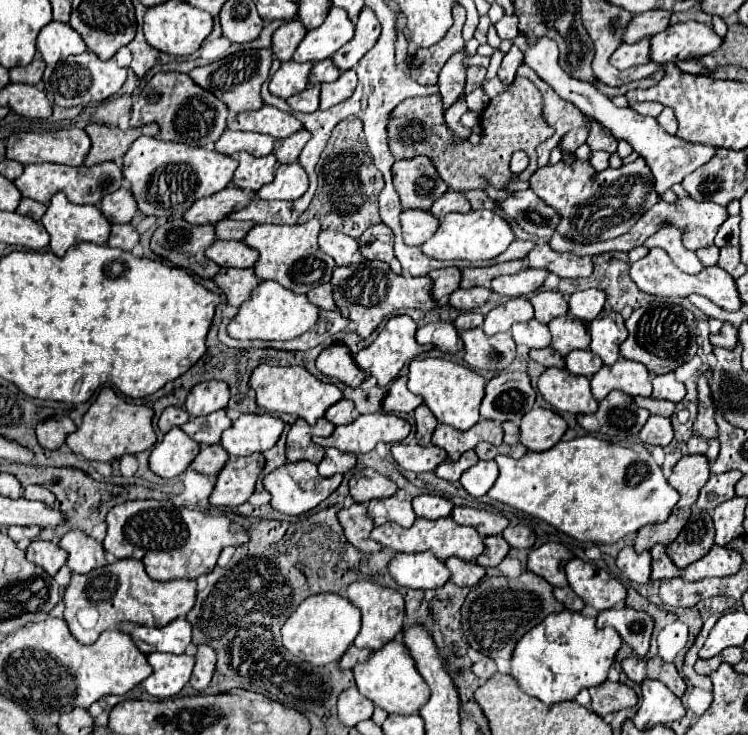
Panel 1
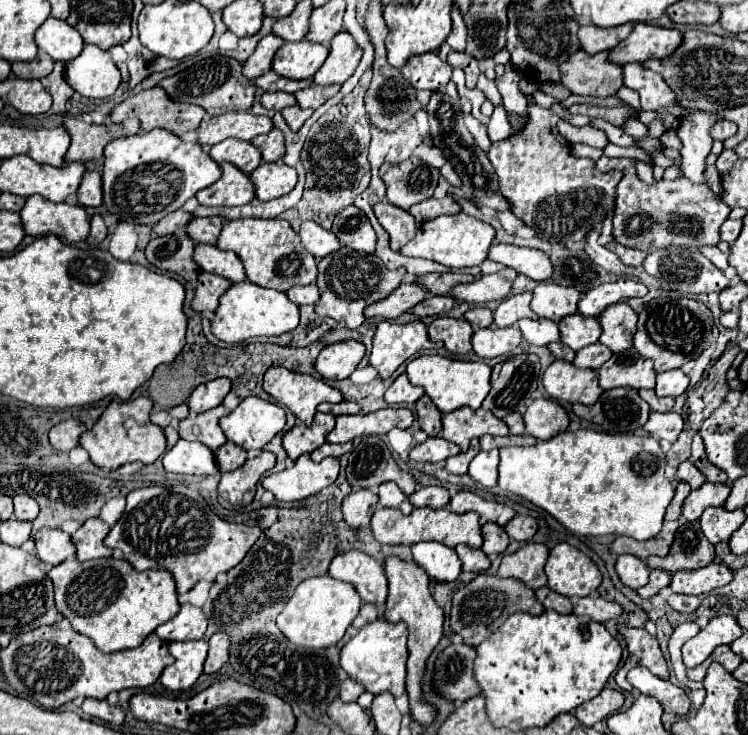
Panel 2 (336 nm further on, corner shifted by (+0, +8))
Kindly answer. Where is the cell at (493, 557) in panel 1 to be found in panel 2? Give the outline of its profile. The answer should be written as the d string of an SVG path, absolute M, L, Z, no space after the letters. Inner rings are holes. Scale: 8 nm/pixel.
M495 523L483 525L483 547L481 549L487 555L499 555L507 549L507 545L509 545L509 537L503 527L499 527Z

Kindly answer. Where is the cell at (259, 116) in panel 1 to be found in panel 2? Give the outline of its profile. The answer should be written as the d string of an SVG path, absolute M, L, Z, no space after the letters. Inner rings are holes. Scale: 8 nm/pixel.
M251 111L223 113L223 115L205 115L199 125L199 143L215 145L227 137L237 137L251 141L261 133L269 133L273 121L263 115L253 115Z

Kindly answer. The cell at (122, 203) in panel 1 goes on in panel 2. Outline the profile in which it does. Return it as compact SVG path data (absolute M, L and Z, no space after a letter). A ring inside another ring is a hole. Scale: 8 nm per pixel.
M87 171L83 183L77 191L77 199L83 207L101 207L103 201L103 185L99 171Z

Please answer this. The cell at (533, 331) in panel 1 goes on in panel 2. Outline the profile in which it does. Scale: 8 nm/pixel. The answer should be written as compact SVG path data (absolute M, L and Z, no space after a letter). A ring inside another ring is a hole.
M521 319L517 325L531 345L549 345L559 341L557 323L551 319Z

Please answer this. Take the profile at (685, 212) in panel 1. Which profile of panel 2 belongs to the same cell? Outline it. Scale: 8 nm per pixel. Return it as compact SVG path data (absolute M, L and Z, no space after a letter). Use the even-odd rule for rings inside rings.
M603 155L597 161L597 169L625 169L625 177L616 189L615 198L613 237L617 243L649 253L671 245L695 249L719 243L719 227L729 217L731 209L707 185L695 185L683 175L673 181L661 179L647 185L637 177L633 159L609 159Z

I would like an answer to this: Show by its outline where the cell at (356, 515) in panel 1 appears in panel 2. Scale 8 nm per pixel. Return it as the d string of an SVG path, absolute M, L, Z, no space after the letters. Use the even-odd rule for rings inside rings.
M359 489L355 493L349 493L343 499L341 511L347 525L357 531L357 529L369 527L375 507L377 507L377 495L371 489Z

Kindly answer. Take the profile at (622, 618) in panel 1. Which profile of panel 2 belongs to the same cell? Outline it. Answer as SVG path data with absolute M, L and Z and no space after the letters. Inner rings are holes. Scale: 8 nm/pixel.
M581 597L575 601L575 615L587 615L597 623L605 623L609 619L619 619L623 615L623 609L615 601L607 601L603 597Z

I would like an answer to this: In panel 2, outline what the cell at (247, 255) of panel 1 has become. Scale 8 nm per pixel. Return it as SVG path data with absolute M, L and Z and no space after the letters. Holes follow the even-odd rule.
M199 243L199 245L195 247L193 259L197 261L197 265L199 265L203 271L209 271L209 273L227 277L227 279L231 279L233 283L239 283L239 281L245 279L245 267L243 267L241 259L239 259L233 251L221 251L221 249L215 247L215 245Z

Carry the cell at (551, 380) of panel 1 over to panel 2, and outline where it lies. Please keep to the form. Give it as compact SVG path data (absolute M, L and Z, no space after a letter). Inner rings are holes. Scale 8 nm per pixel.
M555 361L545 369L543 387L553 399L583 405L593 405L603 393L597 371L579 369L567 361Z

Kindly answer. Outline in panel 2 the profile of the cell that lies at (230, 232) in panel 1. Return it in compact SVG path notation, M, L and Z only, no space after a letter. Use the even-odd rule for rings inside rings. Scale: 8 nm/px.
M195 217L195 221L191 221L185 231L195 243L215 245L217 237L221 233L221 227L223 227L223 219L221 217L211 217L211 219L197 219Z

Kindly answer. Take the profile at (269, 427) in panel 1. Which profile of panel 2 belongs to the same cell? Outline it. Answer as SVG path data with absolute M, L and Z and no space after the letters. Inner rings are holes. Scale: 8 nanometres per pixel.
M245 397L237 405L237 409L219 419L219 425L225 437L245 451L263 449L263 445L269 443L283 429L285 411L271 401Z

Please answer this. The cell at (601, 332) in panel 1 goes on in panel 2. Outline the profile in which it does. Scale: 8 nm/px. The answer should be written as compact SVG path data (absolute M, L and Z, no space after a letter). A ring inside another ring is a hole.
M627 303L609 305L597 319L603 329L599 343L607 345L613 353L625 351L633 345L637 313Z

